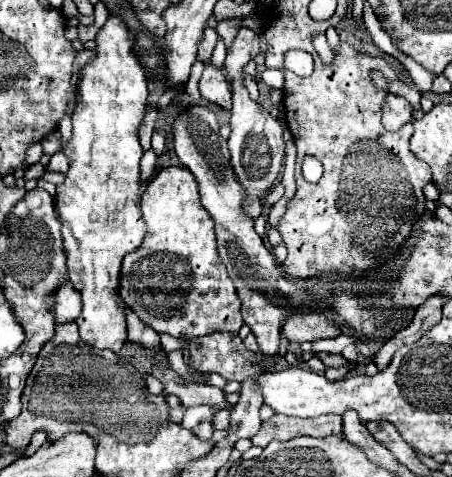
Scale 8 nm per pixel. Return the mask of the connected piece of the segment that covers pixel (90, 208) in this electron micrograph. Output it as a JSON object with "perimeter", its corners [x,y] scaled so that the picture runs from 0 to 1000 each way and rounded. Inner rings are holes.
{"perimeter":[[[241,34],[228,59],[215,67],[215,117],[184,143],[170,193],[170,226],[162,235],[162,281],[148,294],[139,323],[153,331],[153,361],[144,382],[126,390],[122,436],[135,465],[139,520],[148,532],[153,587],[162,604],[184,625],[184,654],[170,671],[175,700],[184,717],[219,734],[246,734],[263,742],[281,717],[281,679],[277,679],[277,637],[263,625],[263,574],[272,537],[303,524],[321,495],[321,465],[303,432],[308,398],[308,335],[316,327],[303,273],[321,239],[325,210],[325,164],[321,151],[294,113],[299,75],[285,67],[281,50],[263,34]]]}

